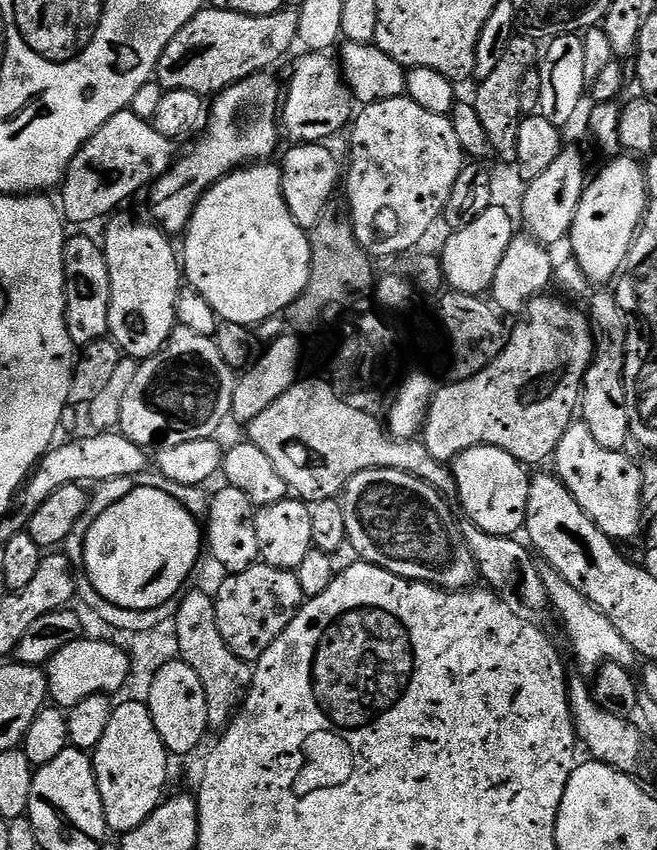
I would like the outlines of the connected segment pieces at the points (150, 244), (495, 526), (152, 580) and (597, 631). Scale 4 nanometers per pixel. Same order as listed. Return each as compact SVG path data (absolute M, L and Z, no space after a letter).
M116 214L107 221L102 247L110 270L111 339L125 357L137 362L155 356L176 322L176 295L182 287L182 264L167 235L155 223L143 224Z
M478 446L466 450L461 456L451 461L450 467L456 479L456 495L458 504L464 507L464 512L469 521L486 530L486 534L495 536L515 537L516 531L524 528L526 518L526 502L530 498L530 472L520 461L515 460L506 450L494 446Z
M136 486L128 497L122 498L120 502L116 502L114 506L110 506L108 510L90 527L89 533L86 534L84 546L84 564L83 571L88 571L86 580L92 584L93 590L102 598L110 601L114 606L121 607L127 604L129 607L148 607L152 604L162 606L166 602L177 599L181 595L184 583L188 580L188 575L196 568L196 563L200 560L200 544L202 548L202 528L196 525L196 520L171 496L168 492L163 492L160 488L142 488Z
M546 566L541 569L541 576L551 607L553 610L555 608L564 624L572 652L578 662L579 673L588 678L593 677L604 663L616 664L625 670L633 669L635 662L638 662L637 654L618 634L618 630L614 628L610 620L593 607L580 592L574 590L556 571Z

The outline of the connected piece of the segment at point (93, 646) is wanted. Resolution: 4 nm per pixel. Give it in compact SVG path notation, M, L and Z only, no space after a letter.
M81 638L70 642L70 646L62 646L52 656L46 665L46 675L51 703L67 710L82 702L82 698L119 693L128 683L128 654L119 643Z

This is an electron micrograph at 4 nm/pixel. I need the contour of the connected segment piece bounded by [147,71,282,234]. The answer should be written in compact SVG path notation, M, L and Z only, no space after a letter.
M267 71L256 72L250 78L225 88L211 101L206 123L199 137L201 140L193 146L192 153L189 156L181 155L151 185L147 193L148 204L152 207L151 219L165 233L183 233L197 202L216 181L238 168L271 161L276 152L276 139L281 139L282 136L282 128L278 123L281 112L282 84Z

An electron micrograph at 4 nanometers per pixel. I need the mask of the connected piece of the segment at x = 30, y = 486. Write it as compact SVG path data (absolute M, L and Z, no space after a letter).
M119 430L87 435L81 440L68 440L65 444L57 443L49 448L39 464L32 469L23 485L22 496L32 500L30 504L33 509L42 506L42 502L46 502L46 498L50 498L54 490L62 490L62 486L67 484L95 486L103 480L127 476L140 478L140 475L147 470L148 464L150 468L149 453L134 442L130 442L130 438L123 436Z

